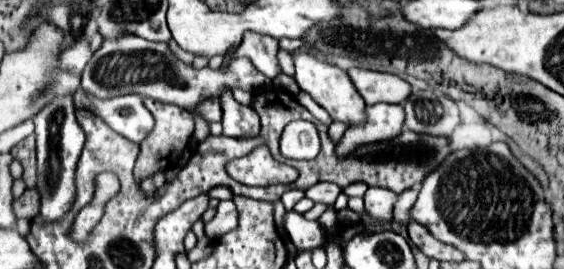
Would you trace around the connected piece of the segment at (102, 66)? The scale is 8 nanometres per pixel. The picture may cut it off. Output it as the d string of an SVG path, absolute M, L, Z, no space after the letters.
M127 34L115 40L103 40L101 48L93 52L93 58L87 62L81 88L97 98L111 98L121 94L141 94L161 102L175 104L185 110L193 110L207 98L221 96L223 88L243 88L247 92L255 92L261 88L271 86L271 80L265 74L259 76L231 76L223 74L221 70L211 68L193 68L191 64L181 62L165 42L149 42L139 36Z

